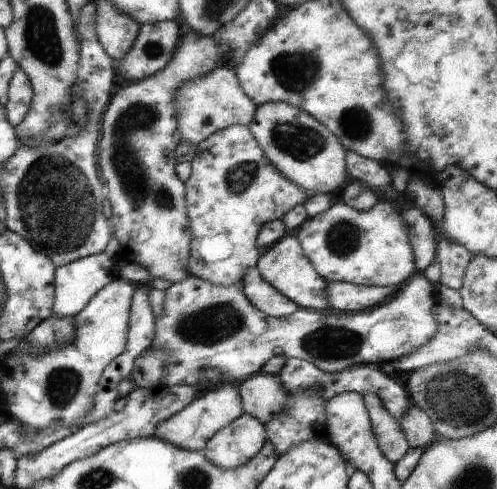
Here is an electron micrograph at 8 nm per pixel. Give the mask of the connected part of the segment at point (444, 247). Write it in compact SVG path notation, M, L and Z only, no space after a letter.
M446 236L438 238L438 254L439 282L453 288L454 291L459 291L465 268L473 255L465 246L447 239Z

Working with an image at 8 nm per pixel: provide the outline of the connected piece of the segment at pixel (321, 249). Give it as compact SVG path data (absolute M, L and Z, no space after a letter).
M406 198L380 201L367 211L357 211L355 207L349 207L346 203L334 203L324 214L306 219L294 235L300 242L304 254L308 257L316 272L325 278L328 283L332 281L344 281L364 286L396 287L405 283L410 276L417 272L415 265L415 253L410 243L410 231L403 214L410 204Z

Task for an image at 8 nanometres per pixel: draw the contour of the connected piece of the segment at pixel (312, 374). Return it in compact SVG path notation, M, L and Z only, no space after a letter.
M289 357L278 375L282 378L283 386L288 390L288 408L281 415L276 415L264 424L266 426L266 443L275 446L278 458L286 453L292 445L306 441L322 441L332 444L333 440L328 432L325 404L340 393L380 394L380 398L384 398L383 405L388 406L388 410L392 410L392 414L396 414L396 418L399 419L406 417L410 410L408 409L410 402L406 398L404 388L400 384L396 384L391 377L384 376L380 370L372 368L370 364L350 367L350 370L344 369L339 373L329 373L320 370L319 367L308 361Z

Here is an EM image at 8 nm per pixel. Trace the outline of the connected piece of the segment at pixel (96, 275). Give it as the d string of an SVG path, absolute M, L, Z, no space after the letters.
M102 252L72 261L61 267L55 267L55 279L53 280L55 299L52 315L75 317L98 291L101 291L109 282L116 280L115 263L106 253Z

